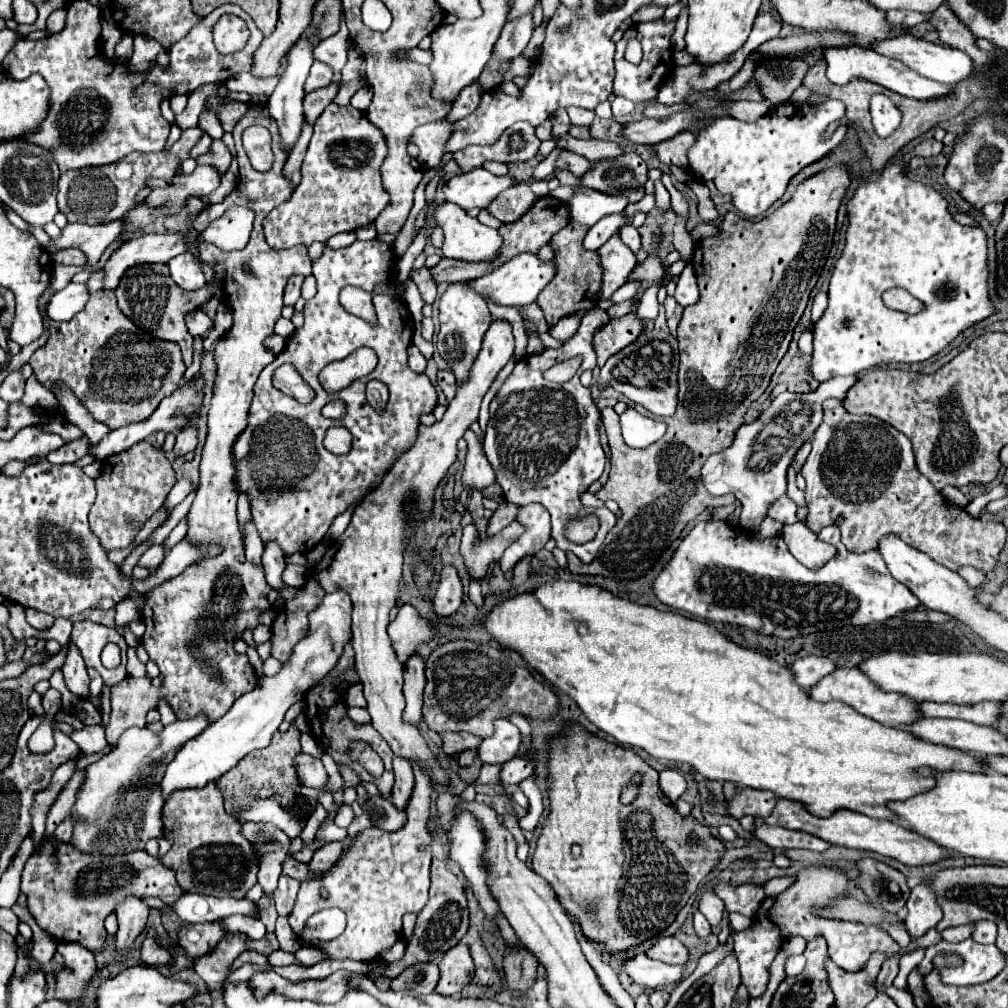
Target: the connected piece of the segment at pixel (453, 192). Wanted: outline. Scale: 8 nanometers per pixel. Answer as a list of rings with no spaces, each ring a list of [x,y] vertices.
[[[482,167],[482,169],[472,169],[470,173],[450,177],[440,187],[440,191],[448,201],[460,205],[462,209],[472,209],[472,207],[484,209],[496,199],[498,193],[502,193],[512,185],[514,179],[510,175],[498,177]]]

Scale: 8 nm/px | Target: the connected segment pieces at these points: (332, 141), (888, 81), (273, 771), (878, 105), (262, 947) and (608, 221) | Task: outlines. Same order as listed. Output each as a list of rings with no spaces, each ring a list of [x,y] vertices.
[[[328,105],[314,123],[314,135],[302,163],[300,185],[286,203],[272,209],[264,219],[268,245],[272,249],[286,249],[300,243],[310,247],[314,241],[326,243],[336,233],[374,223],[390,203],[390,193],[386,193],[380,175],[386,153],[386,137],[382,137],[380,129],[364,111],[352,105]]]
[[[858,45],[826,47],[822,57],[824,57],[826,67],[828,67],[826,75],[836,85],[846,85],[846,83],[850,83],[850,79],[866,79],[866,81],[878,83],[878,85],[894,91],[894,93],[900,93],[904,97],[914,97],[914,99],[920,99],[920,101],[938,99],[938,97],[944,97],[952,91],[952,85],[942,85],[942,83],[936,83],[932,79],[926,79],[926,77],[914,73],[912,69],[908,69],[906,65],[902,65],[900,61],[878,55],[878,53],[874,53],[870,49],[864,49],[864,47],[858,47]]]
[[[292,723],[288,727],[288,731],[276,731],[274,737],[272,737],[272,743],[266,749],[260,749],[260,751],[254,751],[254,753],[246,755],[234,769],[224,773],[216,781],[216,785],[218,785],[220,791],[224,791],[224,809],[226,809],[226,813],[236,817],[238,813],[246,811],[250,801],[256,801],[256,797],[252,797],[250,791],[274,789],[274,795],[270,797],[272,801],[278,801],[292,815],[304,815],[306,817],[308,805],[304,805],[304,797],[294,791],[296,787],[300,787],[296,765],[294,765],[294,757],[300,751],[302,751],[300,749],[300,729]]]
[[[874,95],[870,99],[870,113],[876,135],[881,138],[890,136],[902,121],[902,113],[898,113],[898,107],[886,95]]]
[[[266,933],[262,939],[254,941],[254,939],[248,939],[248,949],[256,949],[264,955],[270,955],[272,951],[278,949],[278,941],[276,941],[276,935],[274,933]]]
[[[624,213],[608,215],[608,217],[600,219],[594,227],[588,229],[588,235],[584,239],[584,247],[590,251],[596,251],[600,245],[604,245],[618,231],[618,227],[622,227],[622,223],[624,223]]]

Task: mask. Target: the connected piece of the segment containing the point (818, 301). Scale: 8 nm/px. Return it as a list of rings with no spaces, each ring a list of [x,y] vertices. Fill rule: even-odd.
[[[820,291],[820,293],[814,297],[814,305],[812,305],[812,323],[824,313],[826,301],[828,301],[828,295],[826,295],[824,291]]]

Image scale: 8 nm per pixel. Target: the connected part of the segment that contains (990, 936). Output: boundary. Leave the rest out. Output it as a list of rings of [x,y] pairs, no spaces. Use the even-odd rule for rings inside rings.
[[[976,921],[972,923],[972,939],[980,943],[996,941],[996,925],[992,921]]]

